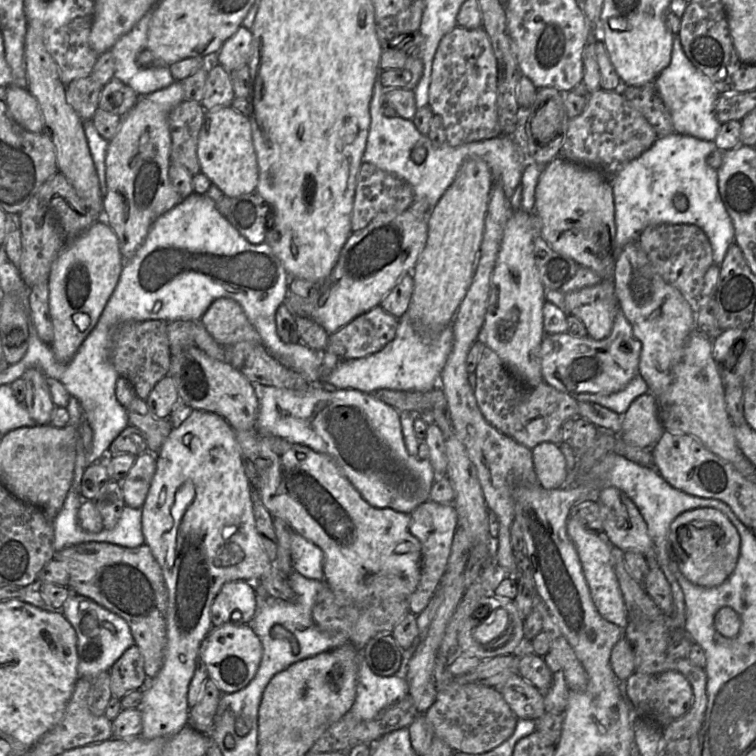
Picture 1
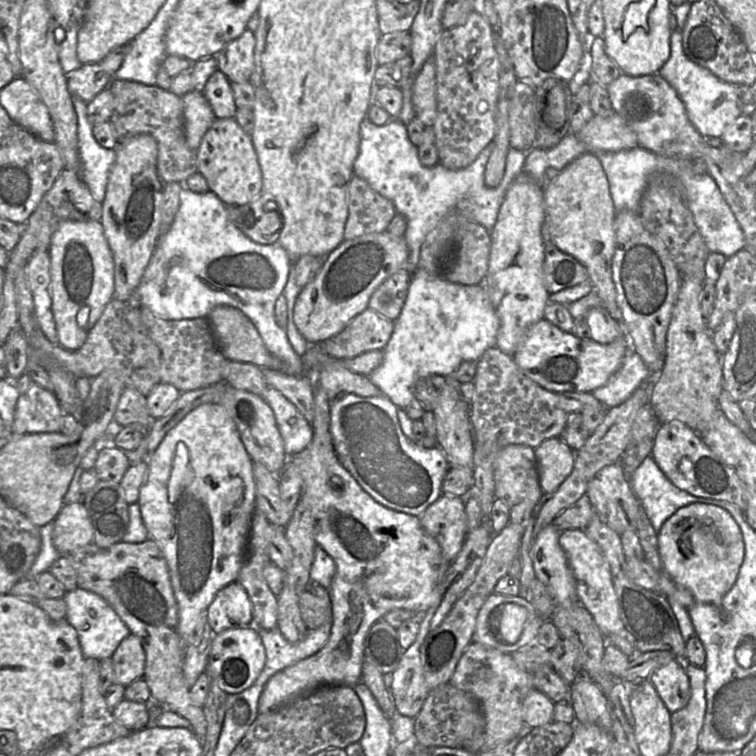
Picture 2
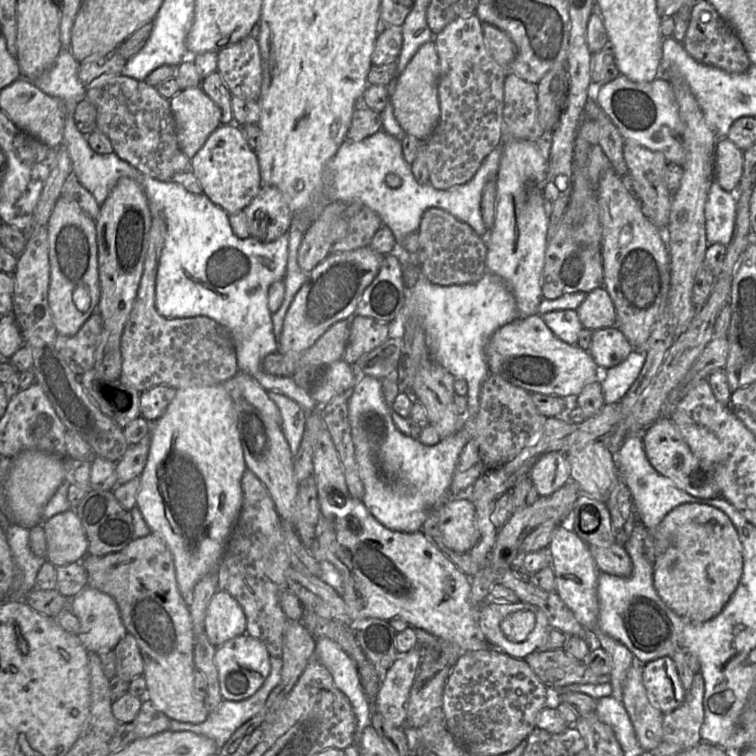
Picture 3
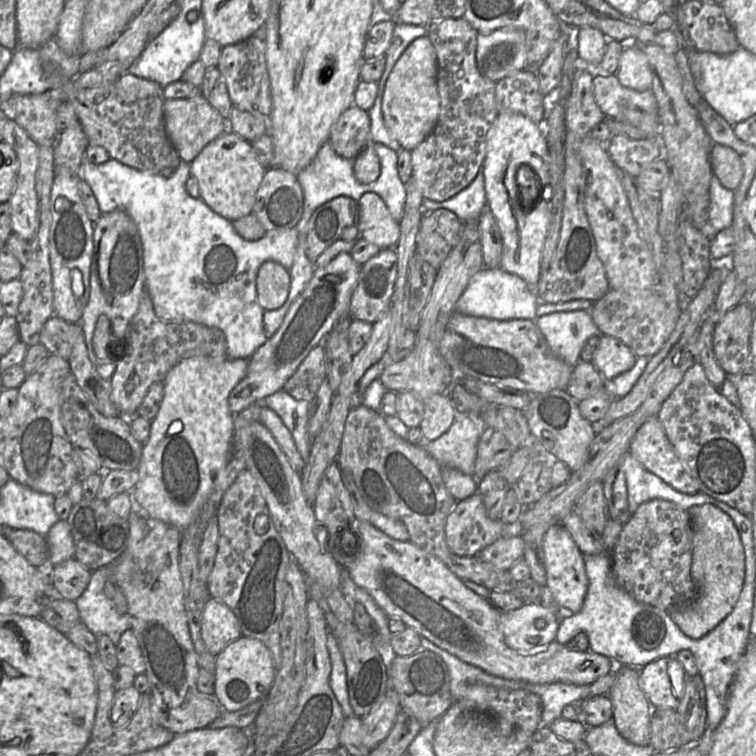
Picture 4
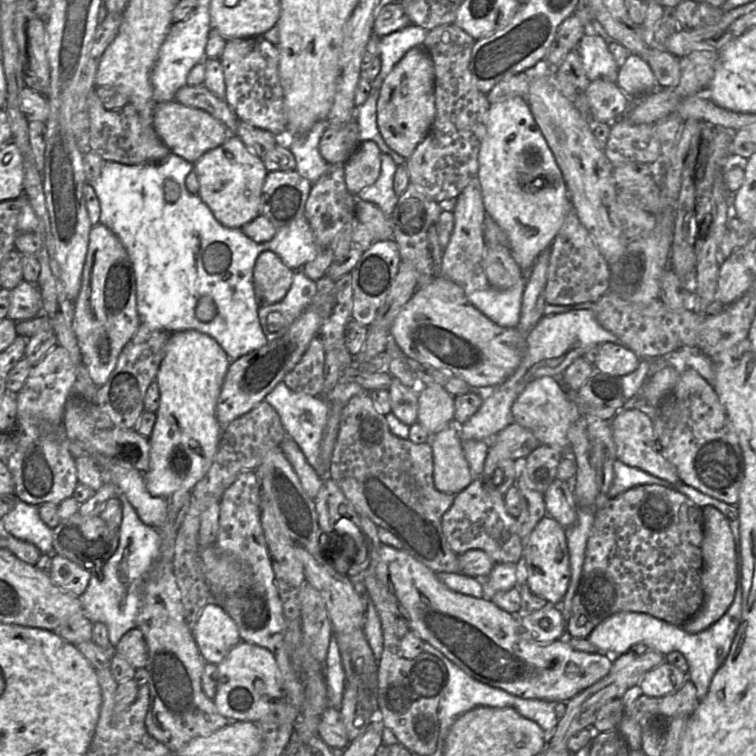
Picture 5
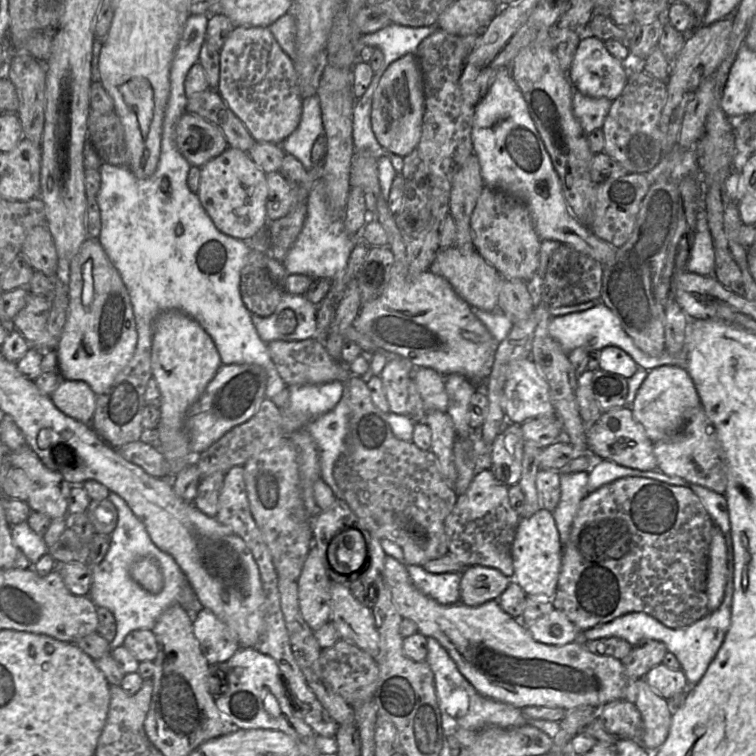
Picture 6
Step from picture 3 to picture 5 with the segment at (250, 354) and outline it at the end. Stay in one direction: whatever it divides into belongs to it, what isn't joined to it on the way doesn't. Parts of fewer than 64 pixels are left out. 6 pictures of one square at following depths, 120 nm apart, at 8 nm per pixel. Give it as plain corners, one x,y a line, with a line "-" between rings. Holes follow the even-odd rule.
172,152
159,163
122,164
107,160
103,162
100,175
88,183
93,186
100,202
99,223
108,227
119,238
132,262
136,280
136,302
140,323
146,324
155,330
165,330
168,332
195,330
204,333
215,339
229,358
235,360
253,350
262,348
268,343
258,318
260,301
255,295
253,282
253,269
259,254
266,250
272,251
282,259
287,267
295,271
315,259
325,247
321,247
317,243
305,216
301,216
287,226
278,228
275,236
270,241
264,243
256,243
247,237
241,229
232,229
223,226
215,219
213,213
199,195
190,193
186,187
185,180
189,172
193,170
193,165
190,161

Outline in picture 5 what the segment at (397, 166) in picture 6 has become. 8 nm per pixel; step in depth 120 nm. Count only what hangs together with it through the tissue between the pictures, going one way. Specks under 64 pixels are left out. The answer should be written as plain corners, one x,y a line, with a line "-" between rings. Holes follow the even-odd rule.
376,76
371,82
371,90
366,101
359,107
356,106
355,120
359,127
359,138
360,142
374,141
382,153
392,157
396,165
406,165
406,158
388,147
377,126
377,100
385,78

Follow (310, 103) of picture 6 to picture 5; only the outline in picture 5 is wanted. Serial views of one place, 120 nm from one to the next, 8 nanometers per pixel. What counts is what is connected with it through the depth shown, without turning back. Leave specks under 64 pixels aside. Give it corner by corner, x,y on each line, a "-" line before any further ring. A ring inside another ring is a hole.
320,120
303,137
290,138
285,132
280,139
295,157
296,172
312,183
315,183
329,169
329,164
319,152
319,142
327,127
328,122

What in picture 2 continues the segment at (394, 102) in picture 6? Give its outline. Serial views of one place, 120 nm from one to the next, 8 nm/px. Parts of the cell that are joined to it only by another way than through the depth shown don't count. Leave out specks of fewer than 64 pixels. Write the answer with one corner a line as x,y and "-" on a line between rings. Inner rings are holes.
431,55
412,83
412,104
417,117
425,127
433,126
437,116
436,63

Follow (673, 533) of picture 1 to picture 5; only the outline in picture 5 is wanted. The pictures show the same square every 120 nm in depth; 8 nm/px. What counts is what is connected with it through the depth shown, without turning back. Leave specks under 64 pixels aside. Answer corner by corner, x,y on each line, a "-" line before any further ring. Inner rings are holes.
712,506
703,507
704,538
701,545
702,573
701,582
704,601
701,609
682,628
691,634
699,633
716,621
728,610
733,602
737,585
737,563
734,537
727,518

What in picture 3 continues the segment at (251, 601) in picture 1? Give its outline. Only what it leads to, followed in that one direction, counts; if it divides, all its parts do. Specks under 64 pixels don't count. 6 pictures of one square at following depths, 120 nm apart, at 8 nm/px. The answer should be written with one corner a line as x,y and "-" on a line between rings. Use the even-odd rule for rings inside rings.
217,589
206,609
204,632
209,642
219,647
224,642
244,634
246,621
239,602
228,592

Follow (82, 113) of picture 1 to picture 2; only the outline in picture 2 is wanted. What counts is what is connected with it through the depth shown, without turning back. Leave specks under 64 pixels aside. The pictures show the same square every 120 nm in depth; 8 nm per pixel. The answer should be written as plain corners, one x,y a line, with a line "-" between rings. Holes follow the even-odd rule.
100,63
84,64
67,73
66,77
70,93
86,103
92,101
113,80
113,75
107,72

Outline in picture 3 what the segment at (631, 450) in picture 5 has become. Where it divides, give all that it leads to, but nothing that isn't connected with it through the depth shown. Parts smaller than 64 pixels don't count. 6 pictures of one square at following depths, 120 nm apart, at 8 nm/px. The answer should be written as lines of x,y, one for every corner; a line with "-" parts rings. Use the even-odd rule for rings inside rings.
669,417
659,418
645,429
642,443
646,457
653,468
670,479
677,488
697,498
721,497
711,468
693,454
679,429

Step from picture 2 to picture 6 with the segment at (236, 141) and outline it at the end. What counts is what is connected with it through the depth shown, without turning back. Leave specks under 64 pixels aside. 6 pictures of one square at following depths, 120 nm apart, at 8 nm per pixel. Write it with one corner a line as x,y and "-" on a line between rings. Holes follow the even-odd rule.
228,147
202,165
197,195
216,228
227,236
246,241
268,222
266,173
255,164
248,152

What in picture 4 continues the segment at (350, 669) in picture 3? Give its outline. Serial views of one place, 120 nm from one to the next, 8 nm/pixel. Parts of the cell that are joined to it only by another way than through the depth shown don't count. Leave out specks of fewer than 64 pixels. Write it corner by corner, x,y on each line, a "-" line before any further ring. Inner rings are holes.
327,632
327,649
331,663
330,687
339,702
345,717
353,717
354,712
349,703
346,667
343,655
334,635

